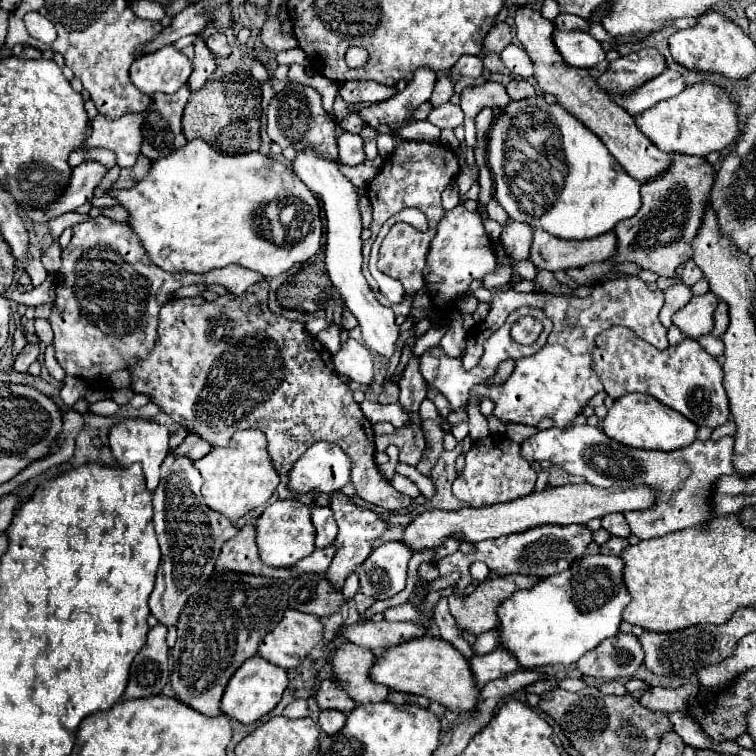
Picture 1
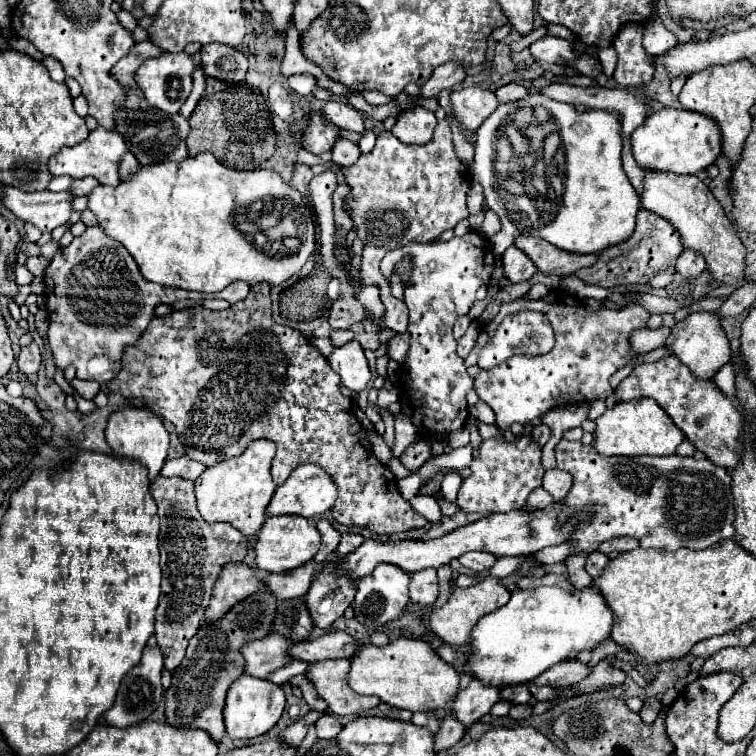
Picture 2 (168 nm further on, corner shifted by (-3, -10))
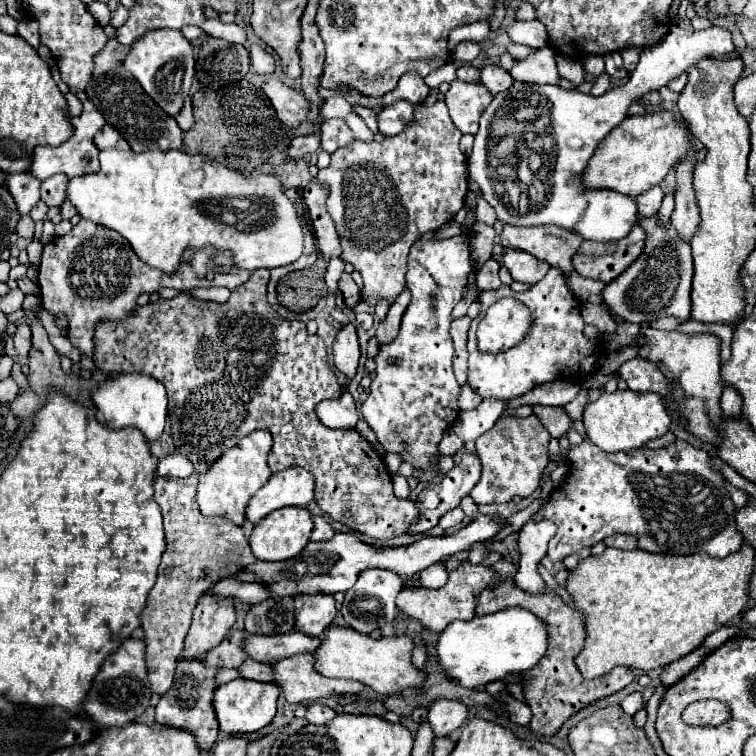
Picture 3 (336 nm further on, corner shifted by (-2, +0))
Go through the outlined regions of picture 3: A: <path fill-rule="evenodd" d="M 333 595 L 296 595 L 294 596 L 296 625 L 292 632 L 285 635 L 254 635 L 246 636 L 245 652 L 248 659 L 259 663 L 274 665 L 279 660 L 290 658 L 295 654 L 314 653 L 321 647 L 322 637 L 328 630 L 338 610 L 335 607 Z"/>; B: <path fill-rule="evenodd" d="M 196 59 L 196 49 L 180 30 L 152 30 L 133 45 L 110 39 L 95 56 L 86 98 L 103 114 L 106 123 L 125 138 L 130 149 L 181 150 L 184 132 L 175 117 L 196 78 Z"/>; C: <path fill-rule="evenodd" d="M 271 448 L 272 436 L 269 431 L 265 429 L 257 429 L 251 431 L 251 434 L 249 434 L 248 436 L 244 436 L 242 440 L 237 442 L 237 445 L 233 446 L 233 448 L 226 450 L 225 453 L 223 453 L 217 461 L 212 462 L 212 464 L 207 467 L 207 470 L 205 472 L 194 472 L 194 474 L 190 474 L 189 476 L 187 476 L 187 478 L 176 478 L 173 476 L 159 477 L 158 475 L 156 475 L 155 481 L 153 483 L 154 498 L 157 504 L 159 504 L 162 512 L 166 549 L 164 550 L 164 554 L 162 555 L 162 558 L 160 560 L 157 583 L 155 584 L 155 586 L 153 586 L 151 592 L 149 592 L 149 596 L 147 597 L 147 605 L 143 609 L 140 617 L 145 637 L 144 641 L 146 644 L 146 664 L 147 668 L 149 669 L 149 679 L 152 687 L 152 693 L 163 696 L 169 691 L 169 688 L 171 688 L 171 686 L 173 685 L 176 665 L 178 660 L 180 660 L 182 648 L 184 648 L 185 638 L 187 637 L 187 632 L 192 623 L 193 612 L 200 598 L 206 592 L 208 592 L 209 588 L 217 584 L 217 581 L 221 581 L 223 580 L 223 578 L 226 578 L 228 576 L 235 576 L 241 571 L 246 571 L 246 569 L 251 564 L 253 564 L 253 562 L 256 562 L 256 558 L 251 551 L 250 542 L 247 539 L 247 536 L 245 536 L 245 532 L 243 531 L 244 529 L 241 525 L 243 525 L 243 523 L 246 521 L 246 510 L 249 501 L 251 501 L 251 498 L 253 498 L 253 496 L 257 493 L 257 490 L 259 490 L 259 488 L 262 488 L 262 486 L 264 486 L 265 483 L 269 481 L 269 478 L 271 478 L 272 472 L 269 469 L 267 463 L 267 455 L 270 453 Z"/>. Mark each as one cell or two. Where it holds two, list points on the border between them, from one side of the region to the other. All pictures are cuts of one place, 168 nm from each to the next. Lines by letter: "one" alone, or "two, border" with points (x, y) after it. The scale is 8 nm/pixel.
A: two, border (295, 629), (308, 635), (321, 637)
B: two, border (131, 45), (122, 61), (124, 68), (164, 111), (174, 117)
C: two, border (198, 473), (195, 492), (195, 501), (198, 509), (206, 516), (221, 516), (240, 525)

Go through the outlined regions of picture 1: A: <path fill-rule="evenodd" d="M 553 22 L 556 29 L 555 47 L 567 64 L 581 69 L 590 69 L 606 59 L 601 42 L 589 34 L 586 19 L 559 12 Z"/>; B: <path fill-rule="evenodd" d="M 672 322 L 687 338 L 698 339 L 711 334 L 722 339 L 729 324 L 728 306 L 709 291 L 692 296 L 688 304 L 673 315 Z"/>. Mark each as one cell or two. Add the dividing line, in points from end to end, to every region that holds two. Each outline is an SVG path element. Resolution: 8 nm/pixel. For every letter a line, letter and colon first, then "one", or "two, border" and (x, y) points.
A: two, border (556, 29), (572, 30), (587, 31)
B: two, border (720, 301), (713, 313), (713, 327), (710, 333)

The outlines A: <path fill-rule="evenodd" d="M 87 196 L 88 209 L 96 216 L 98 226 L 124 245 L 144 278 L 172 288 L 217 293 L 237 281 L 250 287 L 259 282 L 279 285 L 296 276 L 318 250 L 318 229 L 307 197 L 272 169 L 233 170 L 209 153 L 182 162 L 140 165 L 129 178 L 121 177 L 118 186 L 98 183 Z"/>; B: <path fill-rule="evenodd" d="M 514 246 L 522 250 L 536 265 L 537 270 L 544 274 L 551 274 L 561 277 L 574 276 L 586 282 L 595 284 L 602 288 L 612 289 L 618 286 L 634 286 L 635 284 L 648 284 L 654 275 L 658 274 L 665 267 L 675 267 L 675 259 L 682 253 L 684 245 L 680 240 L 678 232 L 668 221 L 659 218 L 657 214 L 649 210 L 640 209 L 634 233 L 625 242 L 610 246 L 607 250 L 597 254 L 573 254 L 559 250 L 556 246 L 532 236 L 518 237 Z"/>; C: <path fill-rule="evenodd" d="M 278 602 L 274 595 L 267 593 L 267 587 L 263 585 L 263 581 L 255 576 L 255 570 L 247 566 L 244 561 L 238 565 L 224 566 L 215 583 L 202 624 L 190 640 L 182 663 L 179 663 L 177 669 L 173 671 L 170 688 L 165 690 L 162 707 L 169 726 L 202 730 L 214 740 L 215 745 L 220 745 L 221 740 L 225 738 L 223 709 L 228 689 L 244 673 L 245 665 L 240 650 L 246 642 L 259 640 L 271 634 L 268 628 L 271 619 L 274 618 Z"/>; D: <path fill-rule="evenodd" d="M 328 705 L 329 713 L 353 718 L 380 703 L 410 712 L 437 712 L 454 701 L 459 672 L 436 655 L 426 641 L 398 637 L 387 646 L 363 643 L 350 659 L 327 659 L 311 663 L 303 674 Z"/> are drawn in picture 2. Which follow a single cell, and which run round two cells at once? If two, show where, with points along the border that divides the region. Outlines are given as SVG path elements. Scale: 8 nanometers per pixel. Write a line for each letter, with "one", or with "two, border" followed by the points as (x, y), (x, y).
A: one
B: two, border (598, 255), (592, 265), (581, 267), (572, 273)
C: two, border (266, 590), (254, 591), (235, 604), (220, 620), (202, 624)
D: two, border (349, 659), (345, 675), (346, 684), (356, 693), (374, 695), (381, 702)

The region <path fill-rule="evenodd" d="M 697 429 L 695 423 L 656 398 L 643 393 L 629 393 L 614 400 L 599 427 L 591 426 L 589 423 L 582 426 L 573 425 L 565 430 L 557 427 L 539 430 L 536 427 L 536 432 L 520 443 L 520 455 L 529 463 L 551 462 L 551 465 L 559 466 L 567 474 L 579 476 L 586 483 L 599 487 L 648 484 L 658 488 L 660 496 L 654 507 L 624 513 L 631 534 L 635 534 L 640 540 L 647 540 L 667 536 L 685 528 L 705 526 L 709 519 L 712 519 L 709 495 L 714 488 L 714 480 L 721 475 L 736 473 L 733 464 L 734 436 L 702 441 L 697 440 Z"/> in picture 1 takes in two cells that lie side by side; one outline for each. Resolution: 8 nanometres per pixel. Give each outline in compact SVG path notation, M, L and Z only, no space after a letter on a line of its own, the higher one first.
M629 393L614 400L609 412L601 420L601 427L608 438L619 442L619 444L642 450L663 452L691 446L697 440L698 429L695 423L685 418L680 412L643 393Z
M587 423L565 430L557 427L539 430L536 427L536 432L520 443L520 455L529 463L551 462L567 474L579 476L586 483L599 487L648 484L658 488L660 496L654 507L624 513L631 534L640 540L647 540L685 528L702 527L712 519L709 495L714 488L714 480L721 475L736 473L734 447L734 436L725 436L721 439L695 440L691 446L670 452L642 450L619 444L608 438L601 426Z

